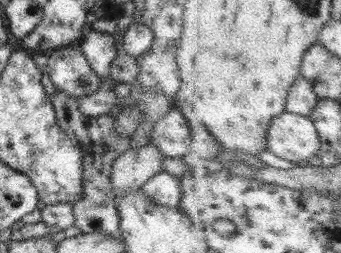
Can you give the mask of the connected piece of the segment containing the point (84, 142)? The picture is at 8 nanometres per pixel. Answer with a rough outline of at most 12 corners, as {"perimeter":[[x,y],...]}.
{"perimeter":[[55,89],[57,126],[82,149],[72,226],[119,235],[111,165],[131,138],[115,117],[83,116]]}

